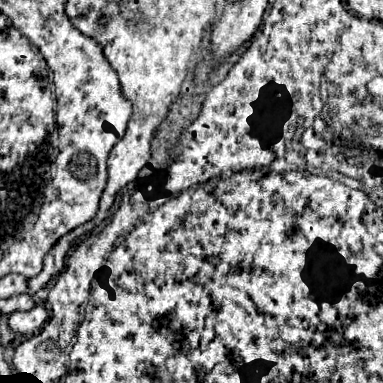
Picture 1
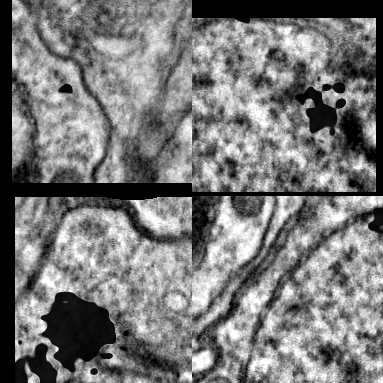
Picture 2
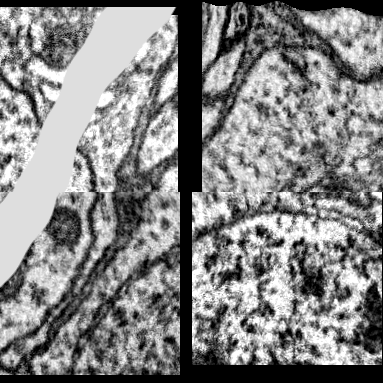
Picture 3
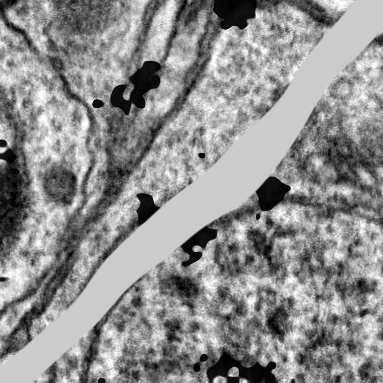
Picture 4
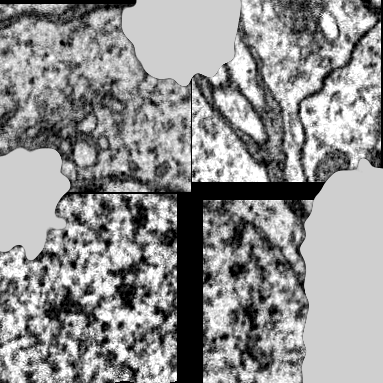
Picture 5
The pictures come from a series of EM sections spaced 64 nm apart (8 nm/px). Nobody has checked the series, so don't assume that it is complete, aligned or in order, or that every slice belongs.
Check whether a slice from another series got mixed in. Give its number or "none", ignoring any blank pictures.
none

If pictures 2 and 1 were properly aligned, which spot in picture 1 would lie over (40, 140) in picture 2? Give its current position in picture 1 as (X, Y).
(59, 115)

